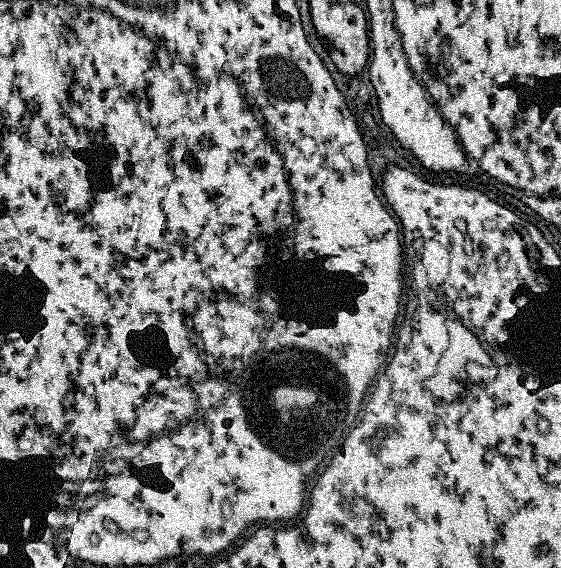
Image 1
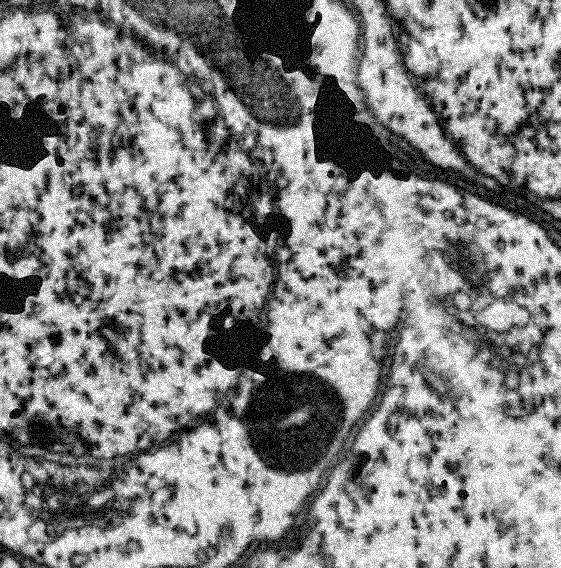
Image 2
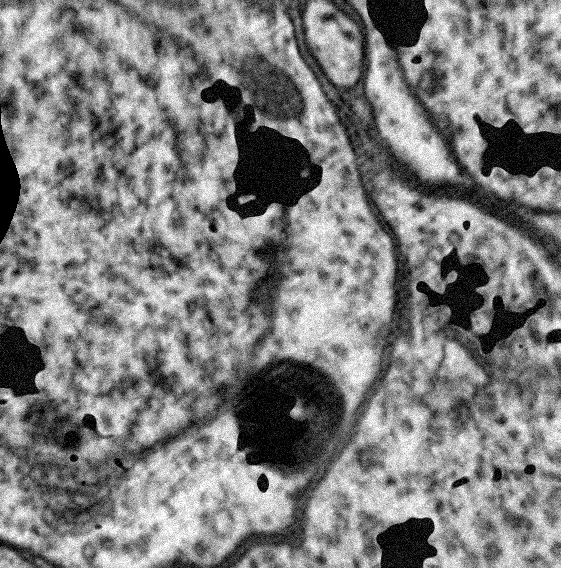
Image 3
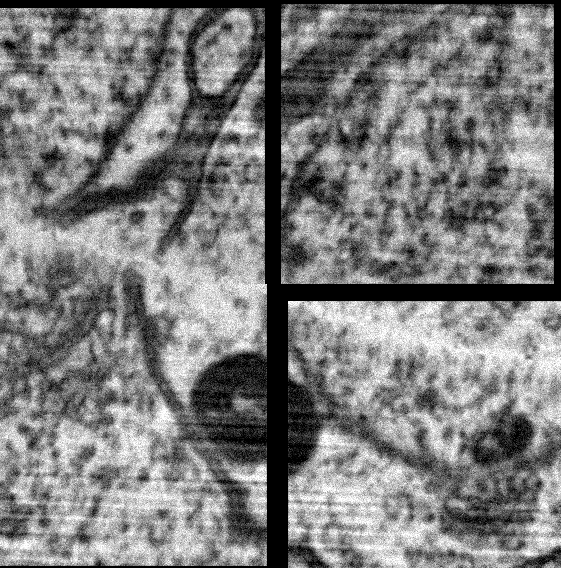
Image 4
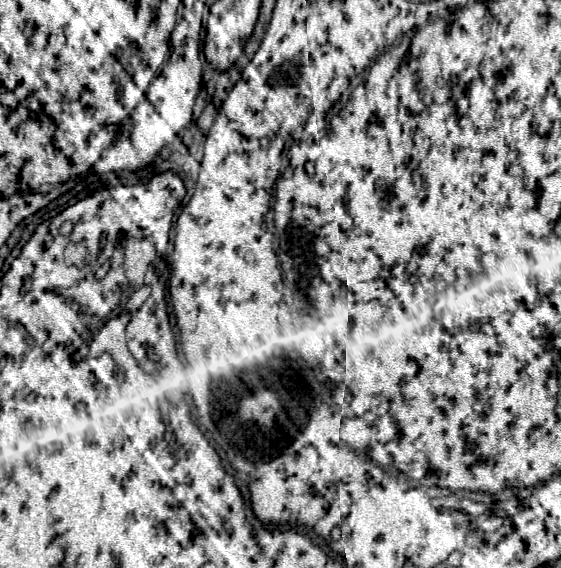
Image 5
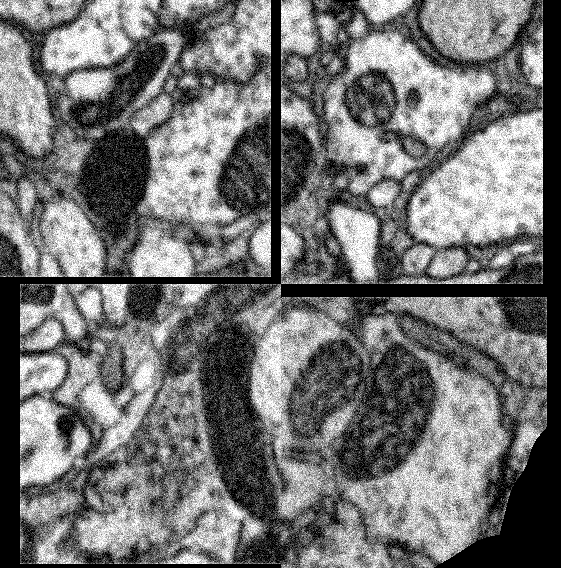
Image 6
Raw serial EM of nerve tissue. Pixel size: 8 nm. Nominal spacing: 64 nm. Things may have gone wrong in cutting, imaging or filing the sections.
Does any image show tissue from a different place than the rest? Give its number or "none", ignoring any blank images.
6

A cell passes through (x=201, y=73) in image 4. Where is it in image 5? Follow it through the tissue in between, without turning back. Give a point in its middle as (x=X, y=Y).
(x=231, y=22)

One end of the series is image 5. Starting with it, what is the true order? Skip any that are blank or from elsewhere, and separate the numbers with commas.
5, 1, 3, 4, 2

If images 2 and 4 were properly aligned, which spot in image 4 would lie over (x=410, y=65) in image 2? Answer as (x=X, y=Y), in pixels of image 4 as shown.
(x=142, y=85)

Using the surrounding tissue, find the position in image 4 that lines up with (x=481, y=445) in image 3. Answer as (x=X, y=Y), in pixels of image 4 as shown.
(x=53, y=440)

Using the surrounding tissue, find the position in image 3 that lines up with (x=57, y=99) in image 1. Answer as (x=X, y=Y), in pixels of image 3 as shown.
(x=63, y=83)

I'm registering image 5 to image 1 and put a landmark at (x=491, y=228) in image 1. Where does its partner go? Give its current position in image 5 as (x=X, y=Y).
(x=81, y=224)

